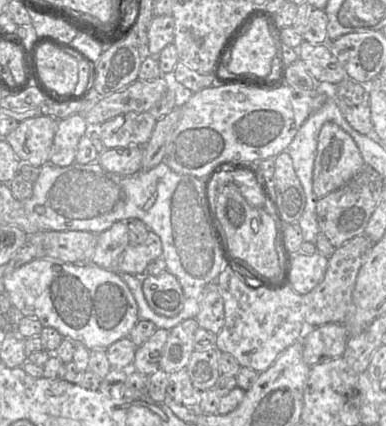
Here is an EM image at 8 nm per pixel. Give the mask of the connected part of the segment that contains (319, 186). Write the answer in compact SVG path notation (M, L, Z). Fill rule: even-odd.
M326 122L319 133L313 169L313 191L318 199L341 188L365 164L352 139L340 126Z

